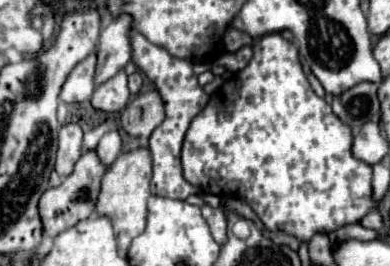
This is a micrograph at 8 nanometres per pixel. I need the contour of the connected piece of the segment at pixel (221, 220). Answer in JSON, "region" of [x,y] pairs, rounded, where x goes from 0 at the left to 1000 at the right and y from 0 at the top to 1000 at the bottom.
{"region":[[[523,767],[518,782],[518,812],[523,827],[533,835],[538,850],[538,872],[544,872],[544,895],[559,910],[559,917],[574,917],[579,910],[579,812],[564,782],[544,782],[533,767]]]}

